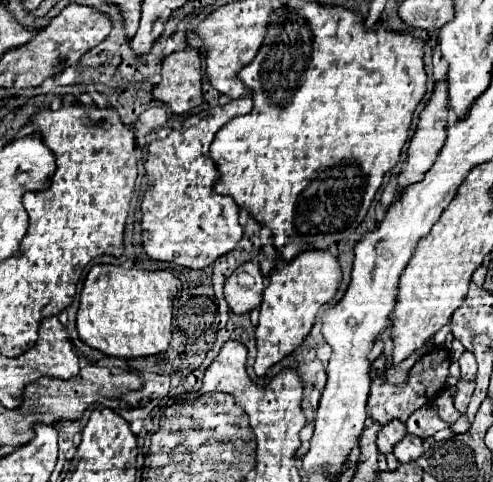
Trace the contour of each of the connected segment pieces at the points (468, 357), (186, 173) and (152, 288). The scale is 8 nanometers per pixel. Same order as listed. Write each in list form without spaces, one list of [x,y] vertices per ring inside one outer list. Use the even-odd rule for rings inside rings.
[[[465,352],[459,358],[459,364],[461,364],[461,380],[475,380],[475,376],[477,376],[475,356],[471,352]]]
[[[239,98],[225,106],[217,106],[185,118],[181,130],[172,131],[163,140],[149,146],[145,170],[149,188],[145,192],[143,212],[143,248],[153,260],[175,262],[185,268],[201,270],[213,264],[219,256],[231,252],[243,236],[239,224],[239,208],[229,196],[213,190],[217,182],[217,166],[209,158],[209,146],[215,134],[235,116],[249,114],[251,98]]]
[[[95,264],[81,290],[81,306],[77,312],[79,338],[113,358],[155,356],[169,348],[173,302],[181,292],[181,282],[167,270],[147,272],[111,264]]]

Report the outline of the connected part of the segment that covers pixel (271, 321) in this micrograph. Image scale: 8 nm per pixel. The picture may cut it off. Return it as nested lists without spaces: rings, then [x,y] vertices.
[[[309,250],[301,252],[289,264],[277,260],[277,270],[271,274],[271,282],[263,292],[263,302],[259,310],[259,326],[255,330],[257,338],[257,360],[255,360],[255,374],[259,378],[267,376],[267,370],[289,356],[311,332],[317,312],[323,304],[333,300],[339,290],[341,282],[341,268],[337,258],[325,250]]]

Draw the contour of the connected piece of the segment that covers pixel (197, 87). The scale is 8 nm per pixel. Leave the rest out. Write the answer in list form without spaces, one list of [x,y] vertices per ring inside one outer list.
[[[185,48],[165,56],[161,84],[153,88],[155,100],[167,104],[175,114],[185,114],[203,102],[201,92],[201,50]]]

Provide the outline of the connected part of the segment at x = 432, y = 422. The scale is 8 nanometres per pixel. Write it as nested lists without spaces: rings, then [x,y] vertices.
[[[427,404],[425,408],[419,408],[417,412],[413,412],[413,416],[409,416],[405,426],[407,426],[407,434],[419,436],[419,438],[429,438],[437,430],[447,428],[447,424],[439,420],[435,404]]]

